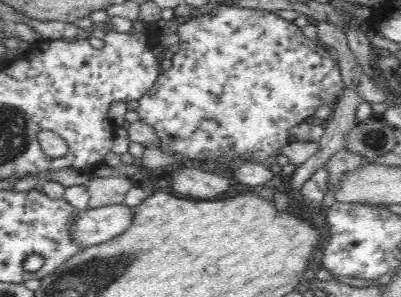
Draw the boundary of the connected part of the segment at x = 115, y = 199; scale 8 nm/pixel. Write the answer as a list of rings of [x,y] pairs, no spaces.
[[[94,177],[89,183],[90,209],[109,205],[124,204],[128,190],[132,188],[132,182],[126,177]]]

